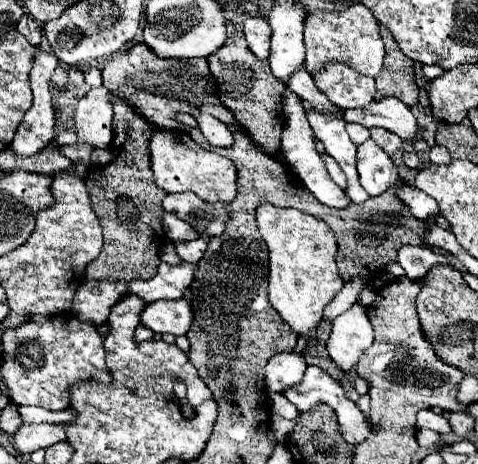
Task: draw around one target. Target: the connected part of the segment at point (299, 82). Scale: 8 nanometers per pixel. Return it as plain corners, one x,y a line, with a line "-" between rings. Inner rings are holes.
305,65
291,75
291,79
289,79
289,89
291,89
295,95
299,95
301,99
305,99
311,107
321,109
321,113
333,113
333,111
335,111
337,115
343,113
339,107
335,107
335,105
315,87
311,75
305,71

